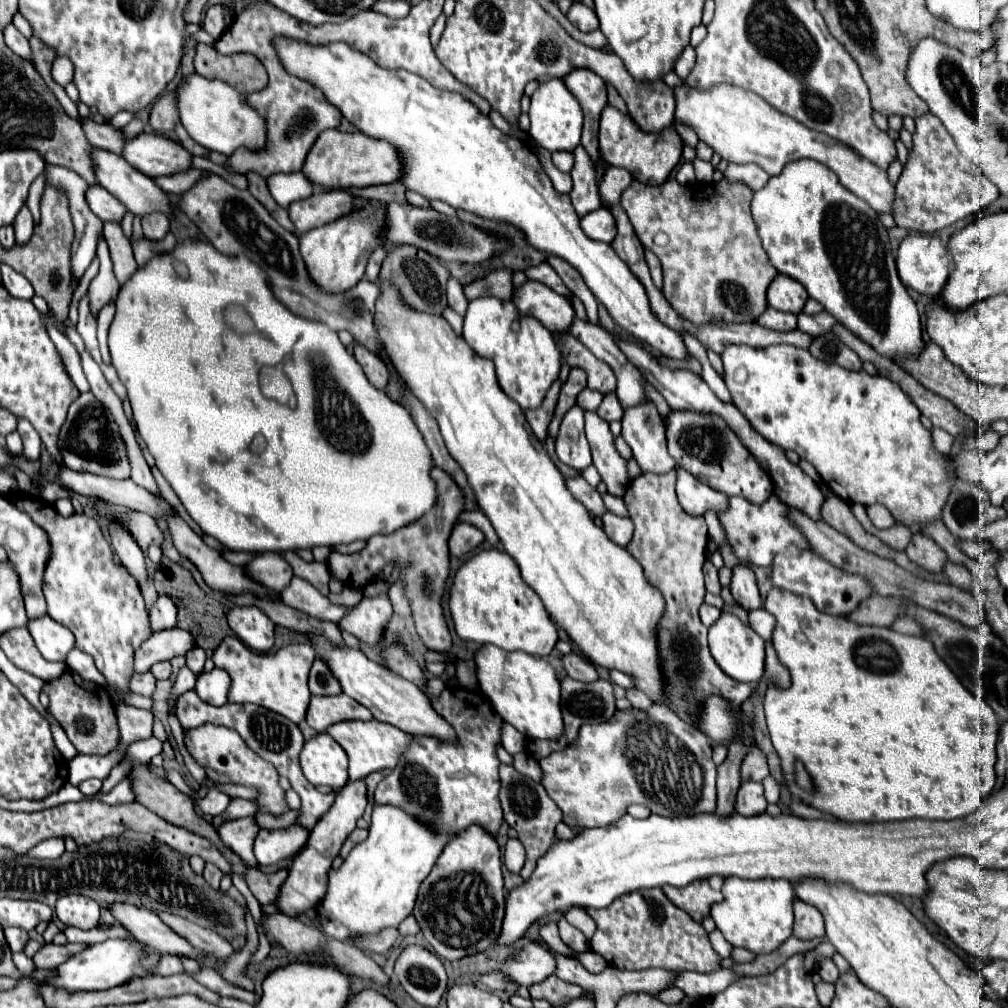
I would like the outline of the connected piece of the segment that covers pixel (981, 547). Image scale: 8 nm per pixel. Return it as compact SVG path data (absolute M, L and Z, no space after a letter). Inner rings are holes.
M975 540L975 542L959 542L959 548L971 556L971 558L981 558L991 546L987 542L981 542L981 540Z

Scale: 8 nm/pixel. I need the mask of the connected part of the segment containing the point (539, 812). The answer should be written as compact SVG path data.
M501 764L499 776L501 776L499 800L501 800L503 812L505 812L505 822L517 830L519 840L523 842L523 846L527 850L527 860L525 860L525 866L521 870L521 878L527 880L535 868L537 858L543 856L555 840L555 826L561 822L561 810L549 798L547 790L541 782L535 782L533 778L527 778L527 776L521 776L513 766Z

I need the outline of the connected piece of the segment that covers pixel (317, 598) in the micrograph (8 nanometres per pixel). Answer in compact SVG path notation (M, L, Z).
M293 578L291 584L281 592L281 600L295 608L301 610L317 620L331 620L339 622L348 612L348 607L331 604L327 596L323 596L313 584L309 584L303 578Z

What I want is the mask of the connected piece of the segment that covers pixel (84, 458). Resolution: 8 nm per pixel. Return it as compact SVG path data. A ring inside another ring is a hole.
M83 392L71 406L67 422L61 428L61 452L63 466L69 466L79 472L101 474L107 478L129 478L129 460L125 454L125 446L121 444L121 436L117 432L117 424L109 410L91 394Z

